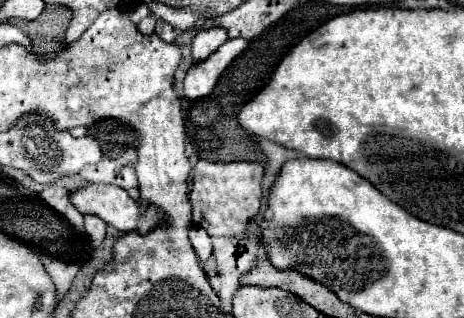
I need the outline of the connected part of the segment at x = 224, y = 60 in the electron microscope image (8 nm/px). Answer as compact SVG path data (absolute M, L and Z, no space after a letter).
M233 38L227 40L215 54L207 58L207 62L199 62L197 66L191 66L191 70L185 76L185 94L189 100L201 100L213 94L219 76L223 70L247 48L245 38Z

